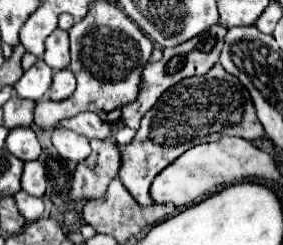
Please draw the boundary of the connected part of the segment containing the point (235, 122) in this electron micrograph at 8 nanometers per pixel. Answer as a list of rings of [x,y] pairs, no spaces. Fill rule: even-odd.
[[[216,64],[206,76],[186,78],[158,98],[154,108],[146,112],[146,118],[142,118],[142,126],[138,128],[132,144],[118,146],[122,152],[122,168],[118,178],[140,206],[150,206],[154,200],[150,198],[148,188],[156,174],[192,146],[216,140],[220,136],[256,140],[264,136],[264,130],[258,122],[248,90],[242,86],[242,82],[238,82],[238,78]]]

